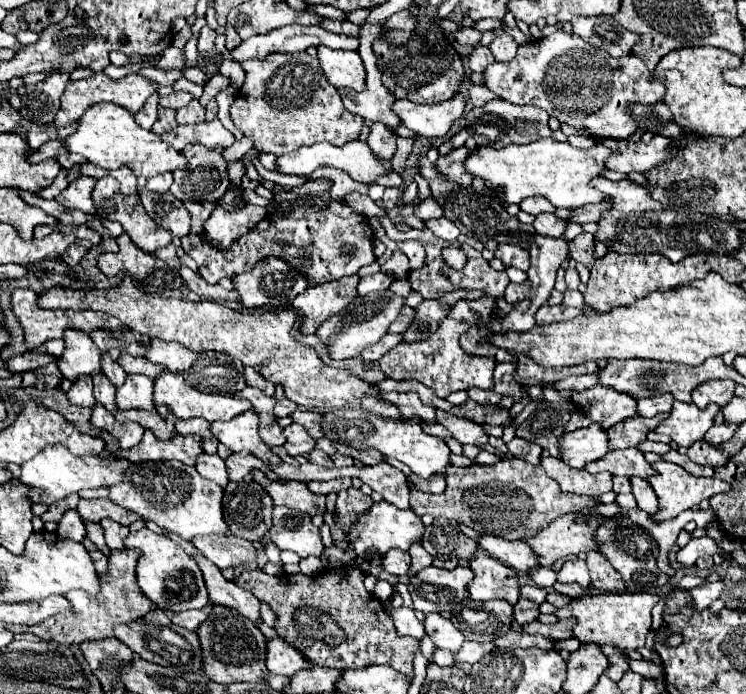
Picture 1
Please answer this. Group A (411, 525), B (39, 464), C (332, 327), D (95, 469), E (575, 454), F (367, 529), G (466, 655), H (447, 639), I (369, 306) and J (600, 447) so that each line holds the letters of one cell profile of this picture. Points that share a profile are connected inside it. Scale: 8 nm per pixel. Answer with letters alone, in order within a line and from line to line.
A F
B D
C I
E J
G
H

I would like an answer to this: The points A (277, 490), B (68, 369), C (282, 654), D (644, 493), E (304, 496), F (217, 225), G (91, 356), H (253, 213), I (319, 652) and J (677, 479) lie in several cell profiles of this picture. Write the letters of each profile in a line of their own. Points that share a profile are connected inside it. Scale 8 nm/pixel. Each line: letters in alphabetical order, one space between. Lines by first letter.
A E
B G
C
D
F H
I
J

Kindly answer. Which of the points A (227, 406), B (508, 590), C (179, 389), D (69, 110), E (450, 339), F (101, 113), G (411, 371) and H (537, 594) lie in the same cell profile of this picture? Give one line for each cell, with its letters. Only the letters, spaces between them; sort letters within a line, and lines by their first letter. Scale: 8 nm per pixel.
A C
B
D
E G
F
H

